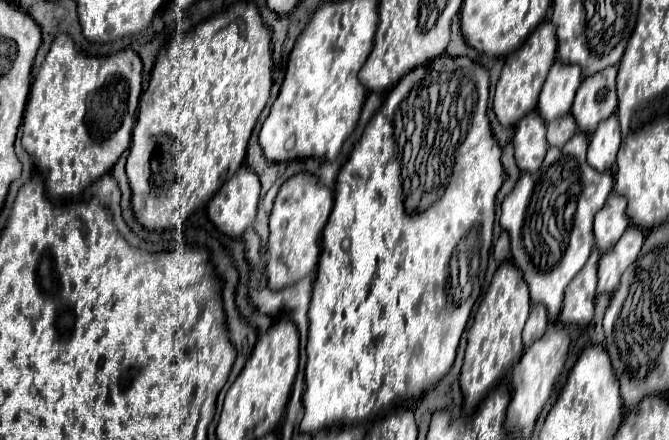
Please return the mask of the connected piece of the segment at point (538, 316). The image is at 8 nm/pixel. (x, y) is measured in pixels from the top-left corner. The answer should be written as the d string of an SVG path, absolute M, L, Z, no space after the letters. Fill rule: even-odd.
M534 305L528 317L528 323L524 327L524 347L530 347L536 339L540 339L544 335L544 329L548 327L548 313L544 309L544 305Z

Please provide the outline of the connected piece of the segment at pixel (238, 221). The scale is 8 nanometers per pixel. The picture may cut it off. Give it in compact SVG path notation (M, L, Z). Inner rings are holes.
M240 167L240 171L230 181L226 181L210 201L208 217L218 227L218 231L238 239L246 229L252 227L258 205L260 181L252 169Z

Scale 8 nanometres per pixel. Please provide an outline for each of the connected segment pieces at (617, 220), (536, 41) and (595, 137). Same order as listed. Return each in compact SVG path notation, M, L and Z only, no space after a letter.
M610 193L604 207L596 213L596 219L594 219L594 237L596 237L596 247L600 249L600 253L616 245L616 241L622 237L628 225L630 221L626 217L624 197L618 193Z
M544 21L530 33L526 43L516 53L506 57L500 81L496 85L496 95L494 95L494 113L500 121L500 125L514 127L526 113L536 109L540 89L556 59L556 45L558 45L556 27L550 21Z
M612 115L608 121L602 121L590 137L588 145L588 163L596 171L610 171L612 165L616 163L616 153L620 149L622 137L620 137L620 125L618 117Z

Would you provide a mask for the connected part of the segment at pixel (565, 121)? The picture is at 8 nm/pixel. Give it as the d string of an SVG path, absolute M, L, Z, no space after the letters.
M564 115L564 117L548 123L546 127L548 127L548 143L552 147L566 145L566 141L576 133L576 121L572 115Z

